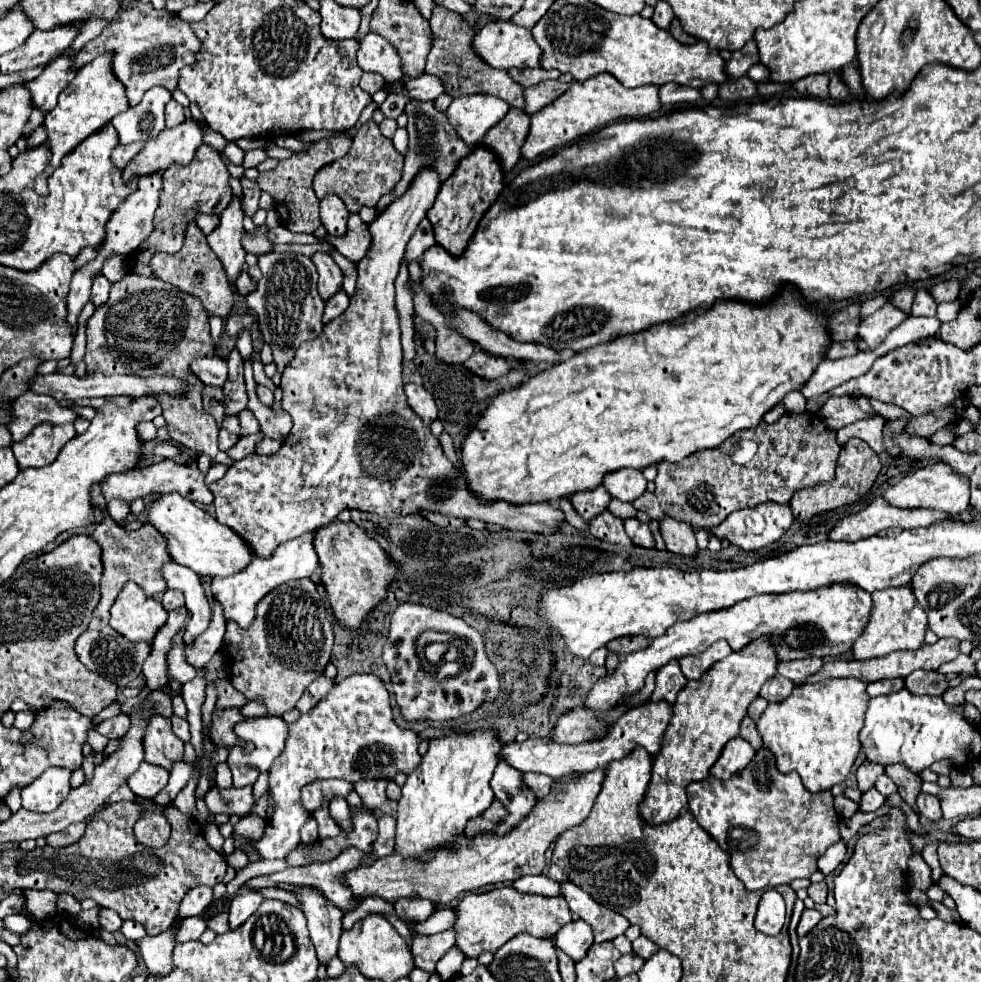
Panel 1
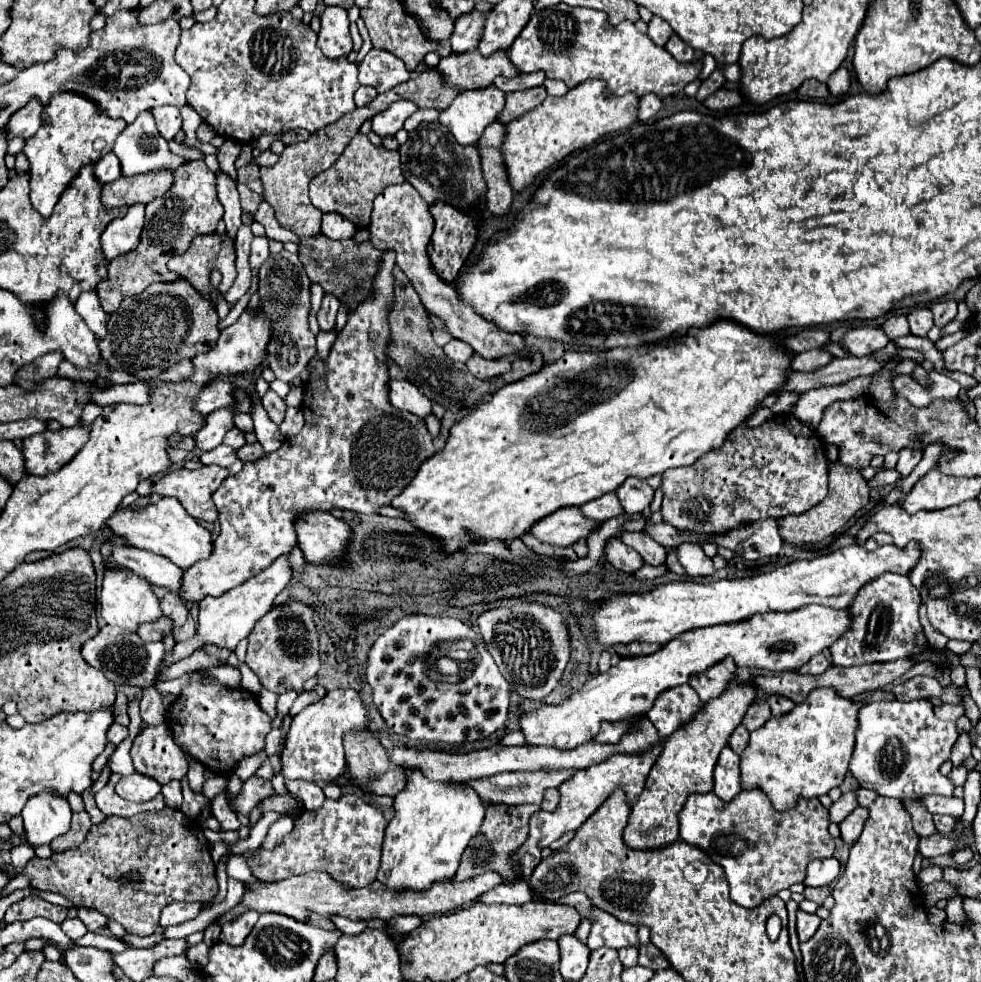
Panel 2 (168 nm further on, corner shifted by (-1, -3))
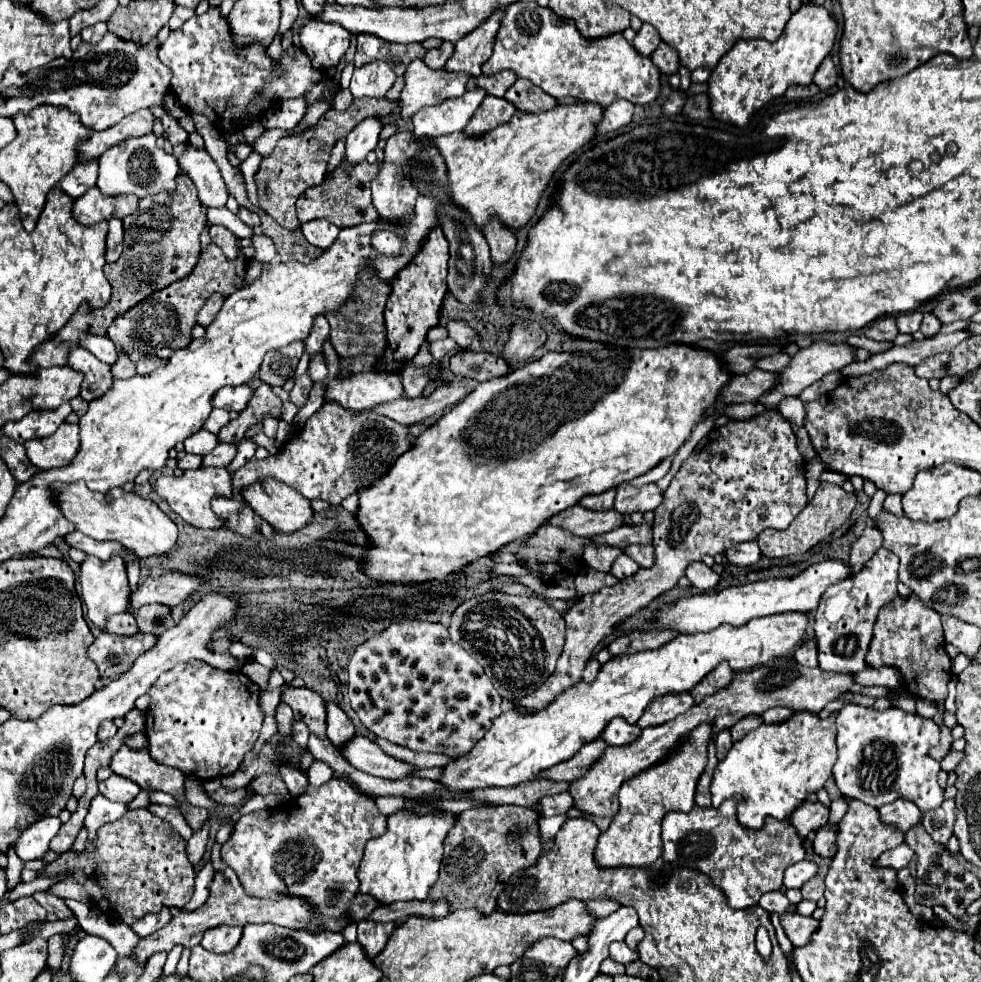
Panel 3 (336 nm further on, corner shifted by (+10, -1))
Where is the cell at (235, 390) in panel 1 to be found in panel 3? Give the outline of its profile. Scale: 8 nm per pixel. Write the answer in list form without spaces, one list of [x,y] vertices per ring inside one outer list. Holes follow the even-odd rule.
[[[198,430],[192,438],[184,440],[184,448],[188,454],[208,454],[218,444],[218,438],[214,434],[208,434],[206,430]]]

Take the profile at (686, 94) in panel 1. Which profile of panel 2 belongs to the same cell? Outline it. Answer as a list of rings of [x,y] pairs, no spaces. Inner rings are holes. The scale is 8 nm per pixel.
[[[645,94],[641,96],[641,106],[639,106],[639,120],[645,122],[649,118],[653,118],[663,106],[663,98],[657,94]]]

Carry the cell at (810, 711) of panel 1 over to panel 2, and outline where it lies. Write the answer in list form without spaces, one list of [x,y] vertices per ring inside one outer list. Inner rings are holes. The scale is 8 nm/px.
[[[815,688],[801,704],[795,704],[791,712],[767,720],[763,728],[751,732],[749,746],[741,754],[743,788],[749,790],[759,786],[771,798],[777,810],[787,810],[795,806],[799,796],[819,798],[827,794],[831,788],[841,786],[849,770],[849,760],[855,748],[855,732],[859,728],[859,708],[861,702],[853,702],[851,698],[839,696],[835,688]]]

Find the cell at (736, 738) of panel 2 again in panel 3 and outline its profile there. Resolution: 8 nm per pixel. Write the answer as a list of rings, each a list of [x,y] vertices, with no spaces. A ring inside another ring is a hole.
[[[722,730],[720,734],[718,734],[718,738],[716,738],[716,750],[718,750],[718,760],[724,760],[726,758],[726,754],[728,754],[728,750],[732,748],[732,740],[730,740],[730,732],[728,730]]]

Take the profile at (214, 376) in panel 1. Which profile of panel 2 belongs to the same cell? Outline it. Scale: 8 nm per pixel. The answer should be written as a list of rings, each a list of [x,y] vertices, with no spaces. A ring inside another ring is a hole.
[[[181,360],[179,364],[167,368],[159,380],[171,380],[171,382],[179,382],[179,380],[189,380],[191,376],[195,374],[195,368],[193,368],[193,362],[191,360]]]

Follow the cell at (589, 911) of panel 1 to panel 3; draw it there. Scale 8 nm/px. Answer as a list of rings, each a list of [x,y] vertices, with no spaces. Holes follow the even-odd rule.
[[[614,942],[610,946],[610,958],[616,960],[616,962],[620,962],[620,964],[628,964],[628,962],[638,960],[638,952],[630,950],[624,942]]]

